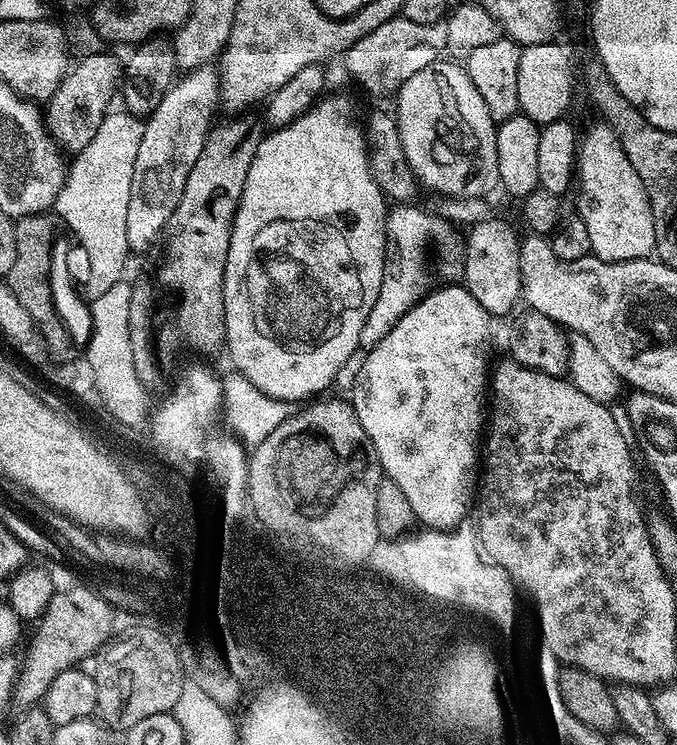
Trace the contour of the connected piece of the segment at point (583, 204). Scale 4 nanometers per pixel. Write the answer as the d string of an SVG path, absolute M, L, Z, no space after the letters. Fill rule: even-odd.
M599 122L589 130L588 133L583 133L582 139L578 144L578 188L580 184L580 208L578 215L586 222L586 230L590 234L590 246L592 247L592 255L597 256L600 260L606 262L622 262L623 260L647 260L655 253L656 238L655 238L655 220L651 216L650 202L646 196L646 190L643 189L643 184L638 173L634 170L634 166L630 166L629 158L626 158L626 152L622 148L622 142L616 135L616 129L605 122Z

